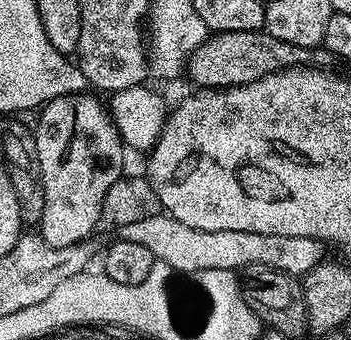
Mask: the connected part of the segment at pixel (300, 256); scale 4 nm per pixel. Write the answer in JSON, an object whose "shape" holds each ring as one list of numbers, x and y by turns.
{"shape":[[161,211,153,217,121,227,119,237,120,240,147,247,154,262,171,267,178,275,196,275,203,271,244,271,251,265,266,265,275,271,290,273,301,279,323,260,326,256,325,249,327,250,326,242,307,239,303,235,259,235,255,231,199,231,199,227,187,227,187,223,179,223,179,219]]}

